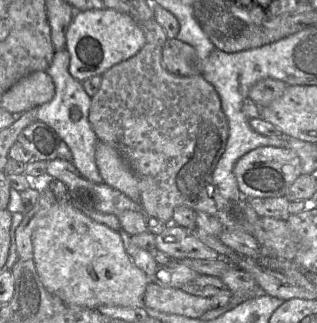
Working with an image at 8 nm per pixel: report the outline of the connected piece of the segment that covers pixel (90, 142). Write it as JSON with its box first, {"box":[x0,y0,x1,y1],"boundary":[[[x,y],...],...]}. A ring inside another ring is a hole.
{"box":[33,49,102,184],"boundary":[[[64,49],[56,51],[52,64],[45,71],[53,80],[55,85],[55,95],[53,99],[45,104],[33,108],[37,121],[44,122],[51,126],[61,140],[65,142],[72,152],[72,163],[83,177],[91,182],[102,184],[101,177],[96,165],[95,152],[96,144],[99,141],[89,122],[89,109],[92,98],[86,93],[82,82],[76,80],[69,72],[70,55]],[[73,108],[78,108],[81,116],[78,120],[73,120],[70,115]]]}

